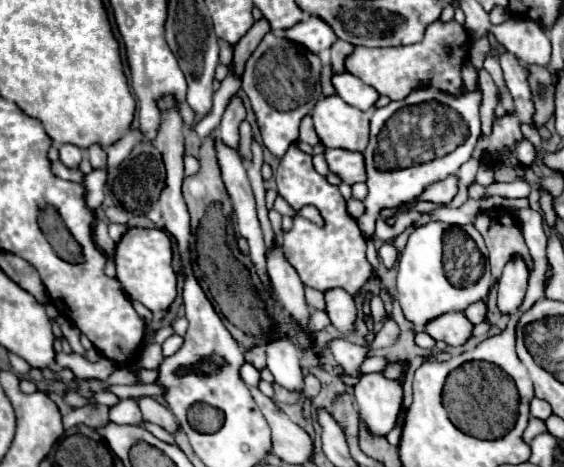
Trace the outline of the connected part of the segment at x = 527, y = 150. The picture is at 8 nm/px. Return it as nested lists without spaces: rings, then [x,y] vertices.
[[[522,139],[518,145],[516,145],[516,159],[520,161],[522,167],[530,167],[532,161],[536,159],[536,151],[534,151],[534,145],[526,139]]]

